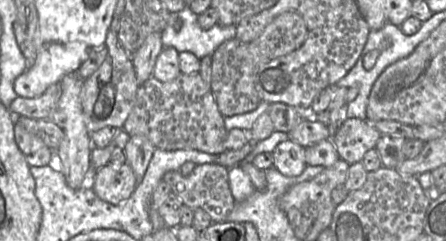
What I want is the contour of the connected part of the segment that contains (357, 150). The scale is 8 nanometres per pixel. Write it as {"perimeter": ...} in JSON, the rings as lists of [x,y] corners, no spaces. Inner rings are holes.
{"perimeter":[[[349,118],[342,122],[332,137],[339,157],[350,165],[363,161],[365,154],[376,148],[382,134],[368,120]]]}

